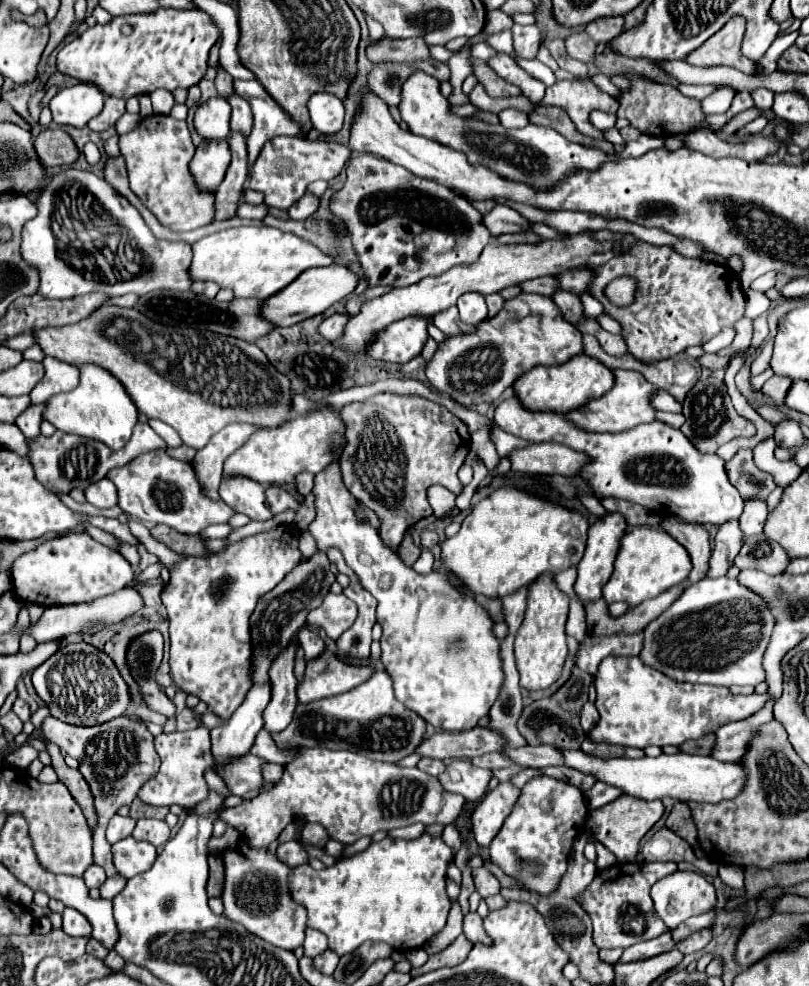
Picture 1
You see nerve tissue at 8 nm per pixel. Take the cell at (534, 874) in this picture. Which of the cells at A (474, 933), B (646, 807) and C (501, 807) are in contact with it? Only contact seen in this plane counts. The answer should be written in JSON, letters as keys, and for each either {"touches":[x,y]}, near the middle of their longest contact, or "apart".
{"A":"apart","B":{"touches":[585,820]},"C":{"touches":[506,818]}}

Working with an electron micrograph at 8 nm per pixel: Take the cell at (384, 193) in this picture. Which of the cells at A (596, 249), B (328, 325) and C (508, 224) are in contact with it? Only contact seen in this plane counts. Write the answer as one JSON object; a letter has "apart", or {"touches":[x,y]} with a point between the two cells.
{"A":{"touches":[445,270]},"B":"apart","C":{"touches":[486,227]}}

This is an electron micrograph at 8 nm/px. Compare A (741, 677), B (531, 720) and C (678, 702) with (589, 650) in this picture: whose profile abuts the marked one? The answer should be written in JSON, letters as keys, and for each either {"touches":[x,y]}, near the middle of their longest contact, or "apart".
{"A":{"touches":[643,642]},"B":{"touches":[584,670]},"C":{"touches":[613,656]}}

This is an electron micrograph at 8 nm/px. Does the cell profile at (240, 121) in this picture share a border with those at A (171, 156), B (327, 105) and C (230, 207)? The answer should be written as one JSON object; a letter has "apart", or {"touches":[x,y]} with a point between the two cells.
{"A":"apart","B":"apart","C":{"touches":[239,133]}}

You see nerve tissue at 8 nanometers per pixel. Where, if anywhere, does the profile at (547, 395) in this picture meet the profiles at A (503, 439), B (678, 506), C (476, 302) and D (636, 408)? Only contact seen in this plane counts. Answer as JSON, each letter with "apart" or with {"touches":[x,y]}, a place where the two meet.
{"A":"apart","B":{"touches":[536,409]},"C":"apart","D":{"touches":[595,398]}}

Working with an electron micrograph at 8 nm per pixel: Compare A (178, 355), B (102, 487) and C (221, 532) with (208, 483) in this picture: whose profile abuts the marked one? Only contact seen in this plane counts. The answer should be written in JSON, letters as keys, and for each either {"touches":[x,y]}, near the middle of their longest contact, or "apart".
{"A":{"touches":[226,426]},"B":"apart","C":"apart"}

